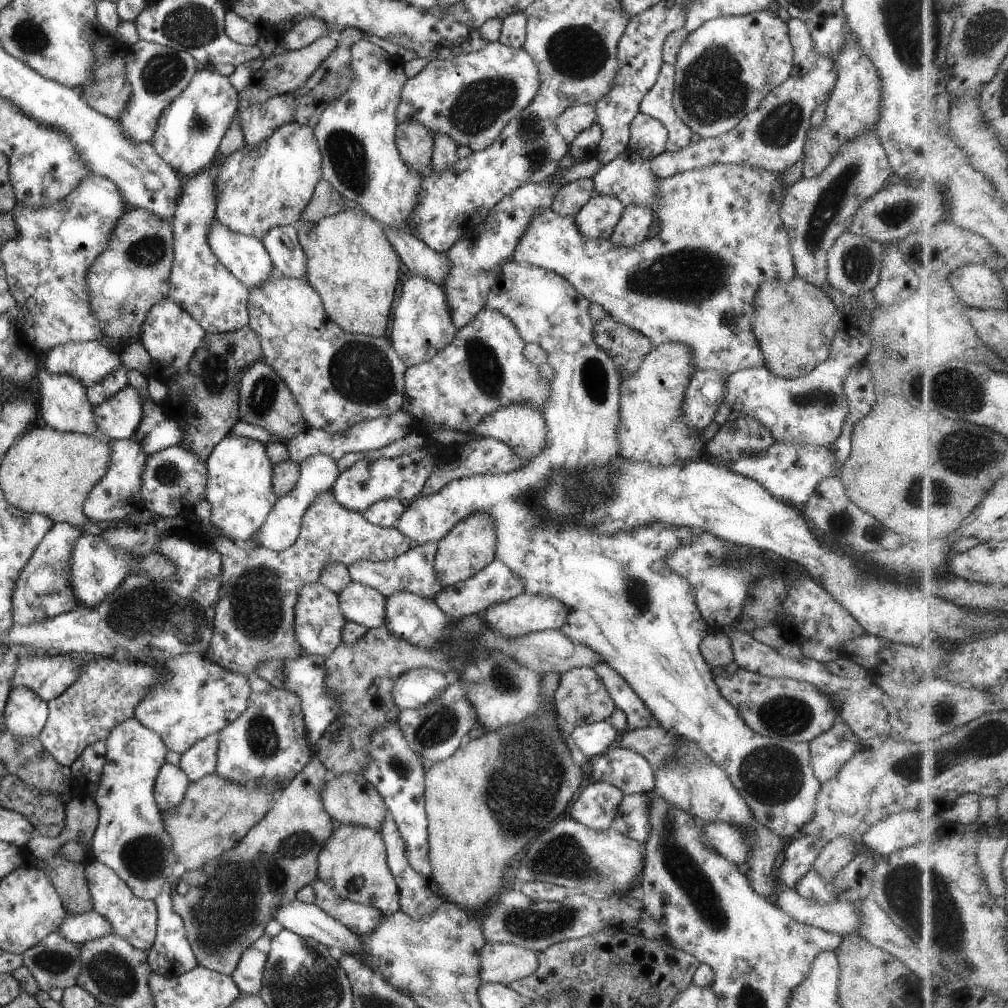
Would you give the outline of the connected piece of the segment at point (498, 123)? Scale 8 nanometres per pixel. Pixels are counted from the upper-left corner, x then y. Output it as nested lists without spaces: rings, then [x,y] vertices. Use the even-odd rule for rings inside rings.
[[[496,41],[472,53],[430,61],[402,88],[396,119],[398,123],[412,120],[424,124],[432,133],[450,134],[456,145],[482,151],[497,140],[512,118],[528,107],[540,84],[538,66],[524,48],[515,50]]]

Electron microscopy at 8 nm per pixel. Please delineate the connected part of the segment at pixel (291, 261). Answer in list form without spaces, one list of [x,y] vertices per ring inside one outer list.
[[[296,225],[270,228],[270,231],[262,236],[261,242],[273,267],[282,270],[284,276],[290,278],[303,278],[306,275],[306,256],[298,238]]]

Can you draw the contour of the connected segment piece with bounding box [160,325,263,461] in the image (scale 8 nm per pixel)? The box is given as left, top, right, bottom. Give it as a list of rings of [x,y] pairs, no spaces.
[[[249,325],[234,332],[206,334],[202,345],[190,358],[186,370],[178,371],[178,376],[170,378],[168,397],[160,406],[163,412],[174,417],[184,436],[179,445],[194,452],[200,460],[206,461],[216,444],[226,438],[239,422],[239,385],[246,368],[263,360],[261,339]]]

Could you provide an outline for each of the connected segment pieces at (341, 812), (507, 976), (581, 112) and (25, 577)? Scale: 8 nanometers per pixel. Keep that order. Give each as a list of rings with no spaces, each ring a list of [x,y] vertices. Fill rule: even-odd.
[[[346,772],[346,774],[332,775],[331,777],[332,779],[326,784],[326,788],[322,790],[322,803],[336,825],[350,824],[380,831],[384,822],[391,819],[391,813],[382,796],[362,774]]]
[[[485,942],[480,958],[481,982],[508,985],[530,976],[539,964],[535,951],[509,943]]]
[[[594,103],[574,104],[558,114],[556,130],[569,145],[582,130],[590,128],[594,122],[597,122]]]
[[[60,522],[44,534],[42,542],[36,546],[34,555],[18,576],[16,591],[13,595],[13,620],[15,624],[34,624],[44,618],[54,618],[62,612],[78,607],[70,586],[70,552],[72,544],[78,540],[81,530]]]

